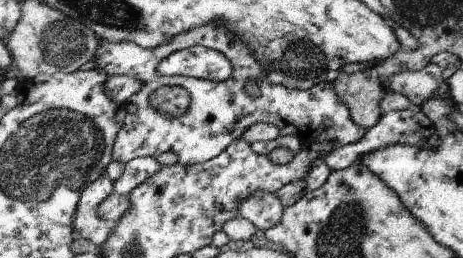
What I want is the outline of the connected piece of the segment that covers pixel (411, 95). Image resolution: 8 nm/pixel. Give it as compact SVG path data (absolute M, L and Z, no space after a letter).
M429 63L415 73L401 71L399 75L393 75L391 79L387 79L383 91L401 93L411 101L413 107L419 107L445 85L445 77L447 77L447 71L443 67Z

